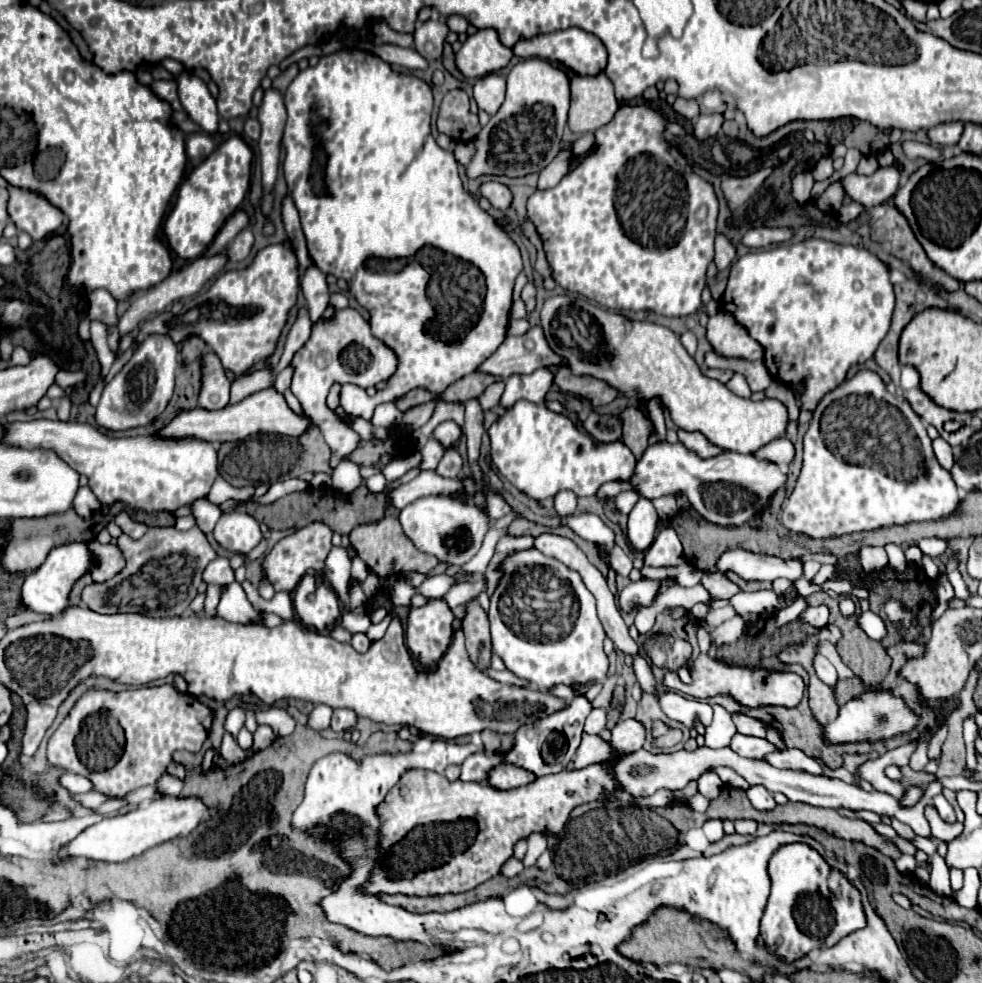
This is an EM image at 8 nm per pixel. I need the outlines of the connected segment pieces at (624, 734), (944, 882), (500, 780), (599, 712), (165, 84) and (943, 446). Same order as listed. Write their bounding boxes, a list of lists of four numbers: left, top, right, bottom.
[[608,720,646,756],[928,852,950,896],[488,764,536,790],[586,708,606,734],[150,80,182,110],[934,438,954,470]]

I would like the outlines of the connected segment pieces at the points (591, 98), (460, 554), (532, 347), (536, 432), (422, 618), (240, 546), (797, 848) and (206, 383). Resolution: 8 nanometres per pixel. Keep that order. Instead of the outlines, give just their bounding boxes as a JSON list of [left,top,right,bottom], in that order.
[[568,72,618,132],[400,496,490,566],[478,326,564,378],[488,400,634,500],[406,598,454,668],[214,512,262,554],[758,844,866,962],[198,354,230,410]]

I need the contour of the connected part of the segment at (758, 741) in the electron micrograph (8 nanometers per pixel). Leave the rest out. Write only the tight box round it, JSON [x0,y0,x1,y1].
[730,734,776,758]

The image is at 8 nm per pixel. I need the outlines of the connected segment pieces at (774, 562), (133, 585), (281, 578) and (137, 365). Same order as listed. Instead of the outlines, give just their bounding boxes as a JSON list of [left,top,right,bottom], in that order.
[[718,548,802,582],[82,526,216,618],[264,524,332,592],[96,334,180,430]]

